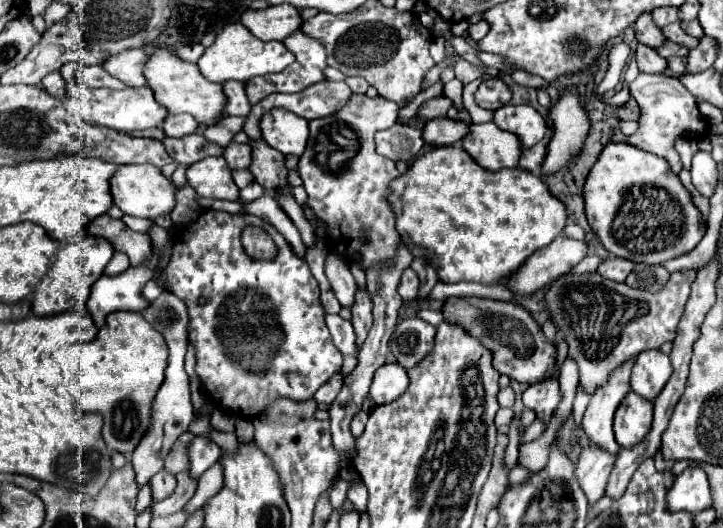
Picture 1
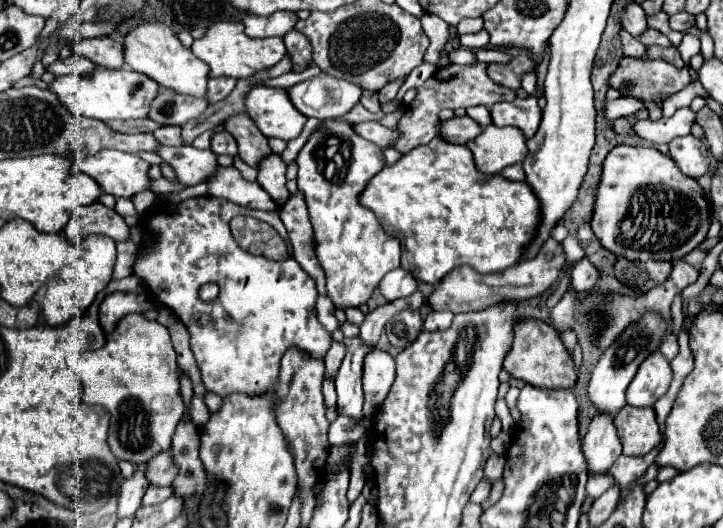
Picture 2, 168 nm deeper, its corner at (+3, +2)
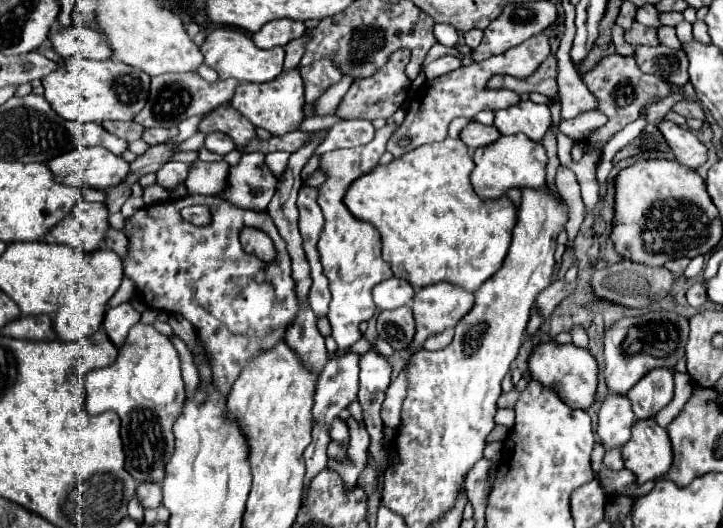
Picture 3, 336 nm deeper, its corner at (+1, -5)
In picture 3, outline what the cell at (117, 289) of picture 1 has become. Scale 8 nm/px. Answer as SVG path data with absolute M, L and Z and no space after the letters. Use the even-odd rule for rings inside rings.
M122 303L118 307L110 307L106 311L102 329L106 331L106 335L110 337L110 341L116 347L122 347L122 343L126 341L126 335L130 331L132 325L136 325L140 321L140 313L134 311L134 307L130 303Z

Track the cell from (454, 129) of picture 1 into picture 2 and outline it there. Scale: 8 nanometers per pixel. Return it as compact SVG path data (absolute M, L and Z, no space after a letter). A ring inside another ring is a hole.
M454 116L450 120L440 122L438 126L438 136L454 144L466 144L468 140L474 140L480 132L482 132L480 124L474 122L470 116L462 116L462 118Z

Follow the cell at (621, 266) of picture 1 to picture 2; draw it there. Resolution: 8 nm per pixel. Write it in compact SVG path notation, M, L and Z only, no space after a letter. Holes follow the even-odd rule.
M582 258L574 270L572 270L572 286L578 290L578 292L586 292L590 290L592 286L596 286L596 276L600 272L596 272L596 266L590 264L588 258Z

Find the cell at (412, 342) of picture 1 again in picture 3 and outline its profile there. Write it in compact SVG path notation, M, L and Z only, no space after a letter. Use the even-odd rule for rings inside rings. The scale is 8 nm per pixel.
M410 307L382 311L378 315L378 337L388 341L394 349L404 349L414 337L414 317Z

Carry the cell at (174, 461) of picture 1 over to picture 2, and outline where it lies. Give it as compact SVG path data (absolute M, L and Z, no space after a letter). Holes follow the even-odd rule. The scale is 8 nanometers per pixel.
M160 452L160 456L154 456L148 462L146 476L152 484L158 486L170 486L172 480L176 478L176 462L172 460L172 452Z

